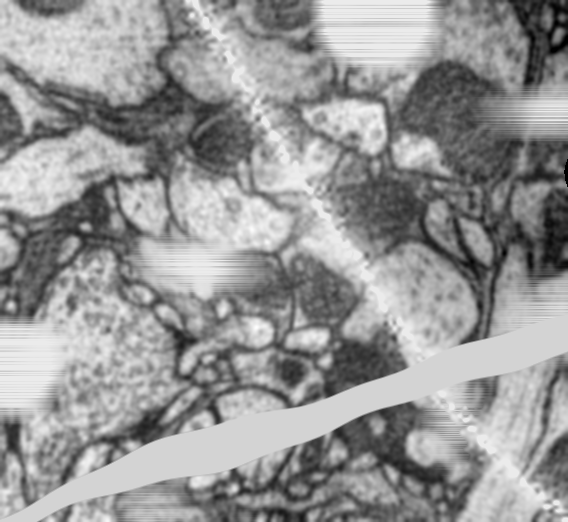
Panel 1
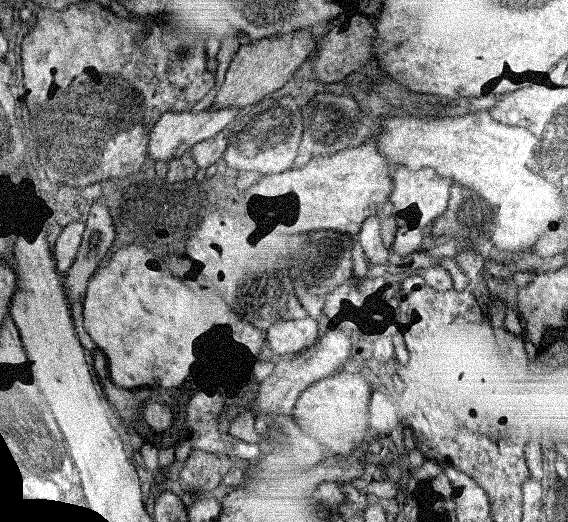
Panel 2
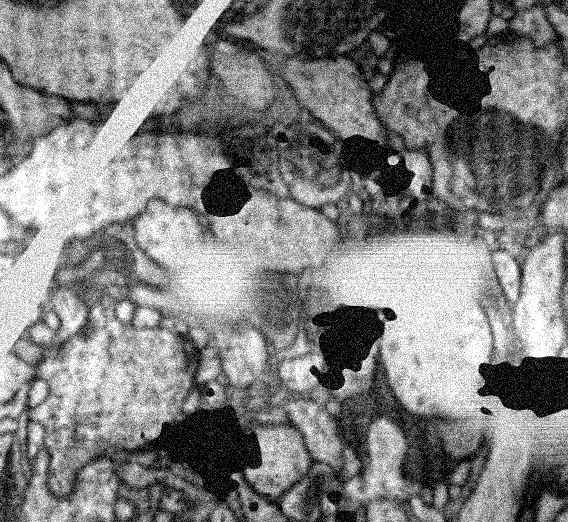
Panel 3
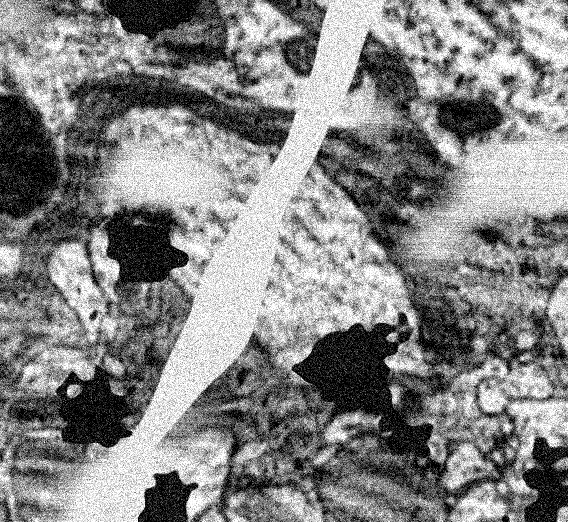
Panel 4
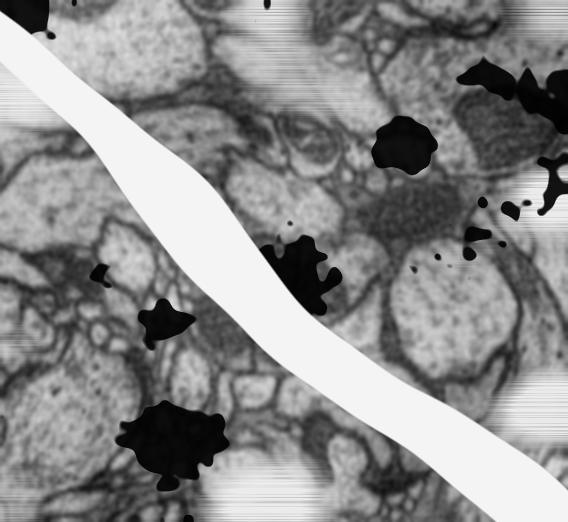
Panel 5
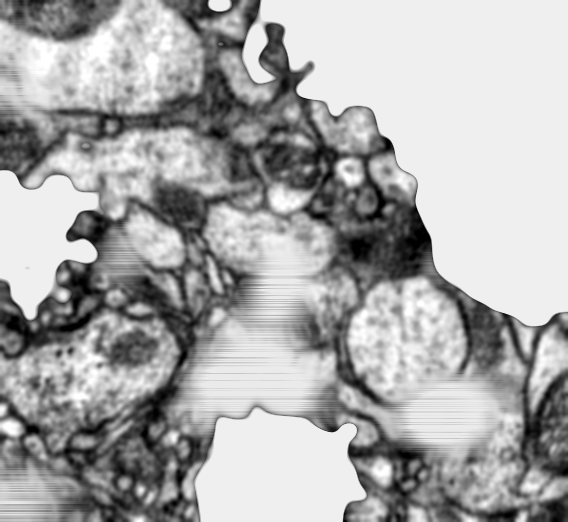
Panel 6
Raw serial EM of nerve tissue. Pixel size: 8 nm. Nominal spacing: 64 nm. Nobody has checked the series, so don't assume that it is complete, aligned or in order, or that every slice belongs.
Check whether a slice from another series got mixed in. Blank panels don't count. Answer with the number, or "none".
4

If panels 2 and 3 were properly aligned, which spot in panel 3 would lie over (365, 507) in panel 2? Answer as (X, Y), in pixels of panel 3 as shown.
(231, 518)

